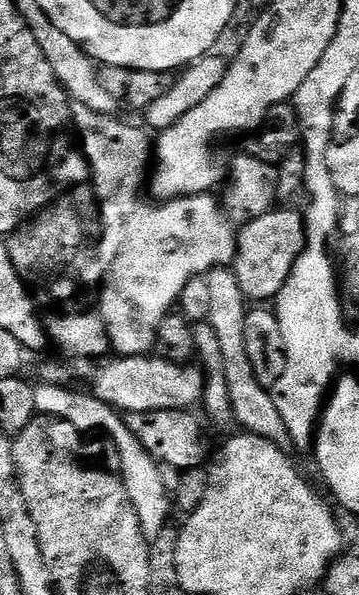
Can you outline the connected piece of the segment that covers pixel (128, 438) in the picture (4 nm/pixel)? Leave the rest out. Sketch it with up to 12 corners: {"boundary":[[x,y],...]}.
{"boundary":[[65,385],[34,390],[39,415],[110,436],[120,482],[147,541],[167,527],[172,500],[161,465],[121,415]]}

